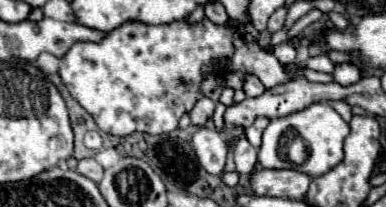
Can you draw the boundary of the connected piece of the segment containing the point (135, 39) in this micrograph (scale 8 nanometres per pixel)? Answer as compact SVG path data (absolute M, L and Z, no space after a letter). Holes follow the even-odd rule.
M207 17L199 23L173 21L163 25L127 21L99 43L75 43L61 57L59 75L71 97L105 133L115 137L127 137L137 131L165 135L175 131L179 119L203 97L201 83L207 75L223 79L233 53L233 27L229 23L215 25ZM219 59L227 63L219 65Z

